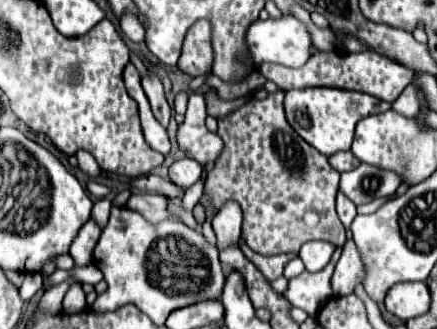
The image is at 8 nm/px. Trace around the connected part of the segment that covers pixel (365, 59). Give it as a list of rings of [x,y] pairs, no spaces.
[[[317,52],[313,54],[307,64],[301,68],[287,68],[287,66],[277,66],[277,64],[261,64],[259,72],[277,84],[281,90],[291,90],[291,88],[307,88],[307,86],[331,86],[331,88],[343,88],[343,90],[357,90],[371,94],[379,100],[385,102],[395,102],[399,94],[407,88],[411,82],[411,70],[403,68],[389,58],[383,58],[375,52],[353,52],[347,56],[339,56],[337,52]]]

